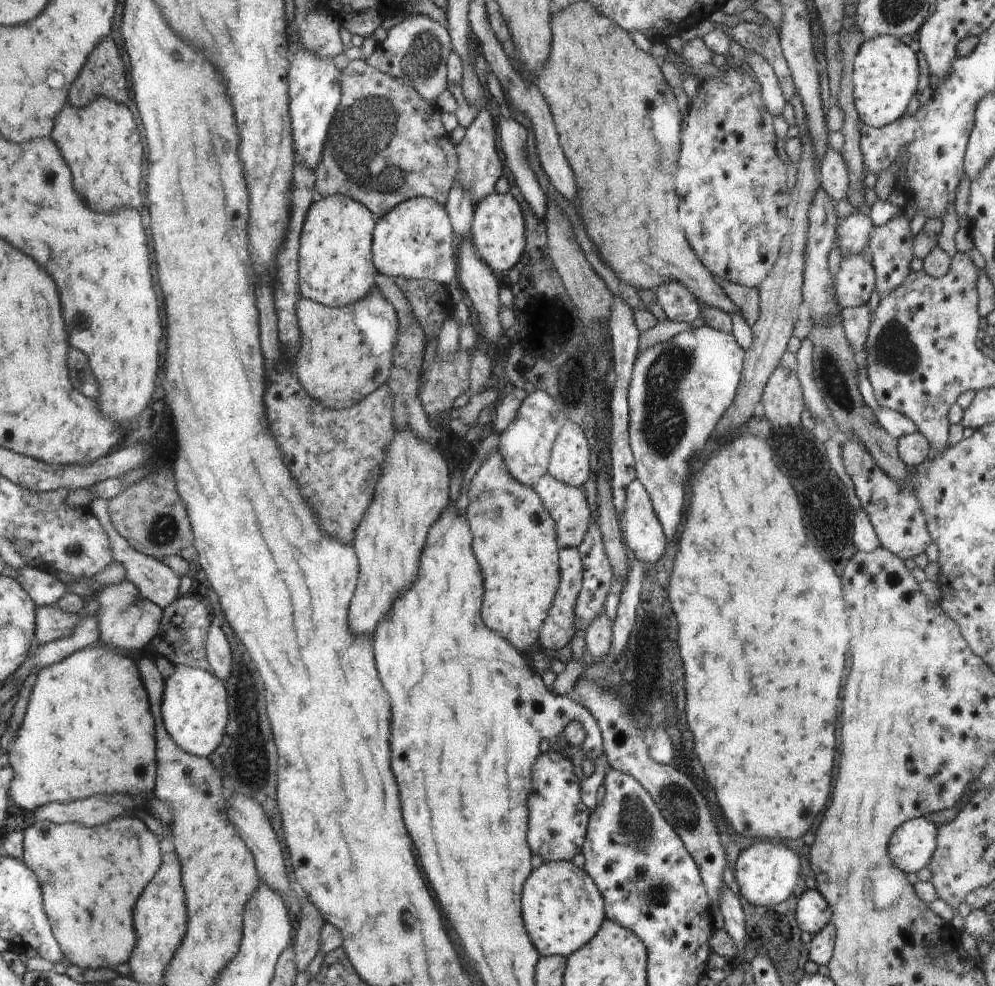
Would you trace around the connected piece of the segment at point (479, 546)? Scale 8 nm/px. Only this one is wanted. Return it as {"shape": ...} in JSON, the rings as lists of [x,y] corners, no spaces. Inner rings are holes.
{"shape":[[[494,448],[494,450],[488,454],[473,478],[471,478],[468,489],[468,500],[469,504],[465,511],[466,520],[469,521],[469,527],[474,528],[474,552],[478,552],[478,564],[481,565],[481,570],[484,568],[484,572],[486,572],[486,608],[481,608],[482,616],[486,616],[486,624],[490,624],[490,628],[493,629],[495,633],[500,634],[502,638],[505,638],[516,648],[521,648],[523,651],[530,653],[533,649],[537,648],[539,628],[548,616],[548,611],[550,610],[554,596],[556,596],[556,590],[560,590],[561,570],[558,568],[558,546],[556,546],[554,520],[552,520],[550,513],[544,508],[541,497],[538,496],[536,490],[529,485],[524,485],[520,481],[517,481],[511,475],[505,463],[505,458],[498,451],[498,448]]]}

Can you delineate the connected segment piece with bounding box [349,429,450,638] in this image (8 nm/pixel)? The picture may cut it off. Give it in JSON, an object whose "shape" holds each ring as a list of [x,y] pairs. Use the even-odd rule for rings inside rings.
{"shape":[[[398,429],[396,438],[389,444],[388,458],[378,478],[371,506],[365,512],[357,528],[353,547],[360,561],[360,578],[357,580],[356,594],[349,608],[349,627],[359,635],[370,635],[376,624],[386,616],[398,595],[406,590],[418,574],[420,554],[426,546],[430,526],[448,508],[448,466],[440,454],[439,446],[420,440],[410,429]]]}

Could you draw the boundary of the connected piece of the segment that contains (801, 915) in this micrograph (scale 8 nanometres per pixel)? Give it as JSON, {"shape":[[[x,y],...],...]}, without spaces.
{"shape":[[[804,889],[801,893],[795,911],[797,925],[808,934],[818,934],[830,922],[829,901],[818,889]]]}

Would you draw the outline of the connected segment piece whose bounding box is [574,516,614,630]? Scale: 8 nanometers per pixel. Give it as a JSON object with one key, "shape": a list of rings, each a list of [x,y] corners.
{"shape":[[[598,516],[593,517],[593,522],[589,524],[588,534],[577,546],[581,551],[581,556],[585,563],[585,580],[582,583],[578,600],[574,607],[574,624],[576,628],[587,629],[588,625],[600,614],[605,612],[605,603],[614,582],[612,562],[605,550],[605,542],[601,526],[598,524]]]}

